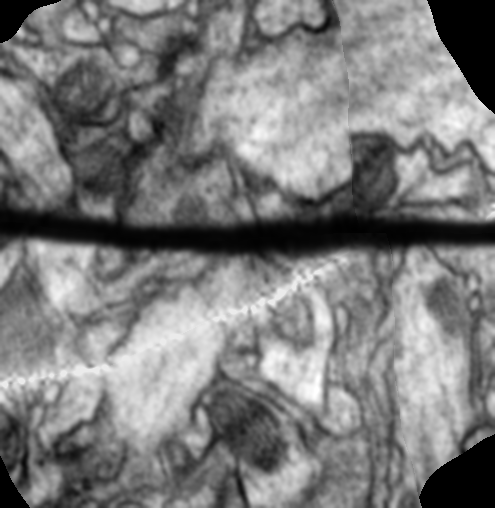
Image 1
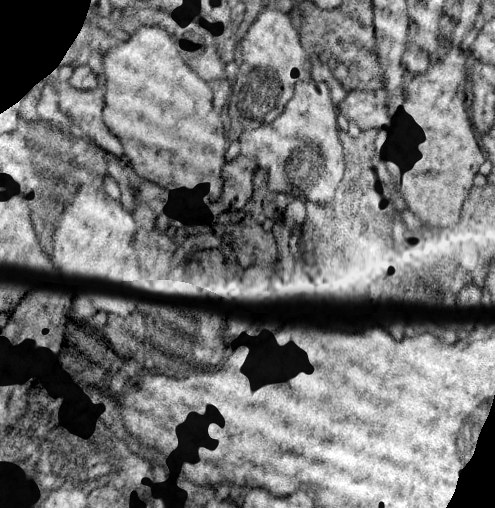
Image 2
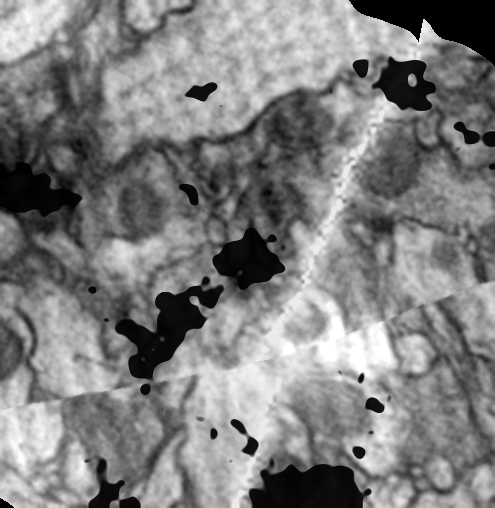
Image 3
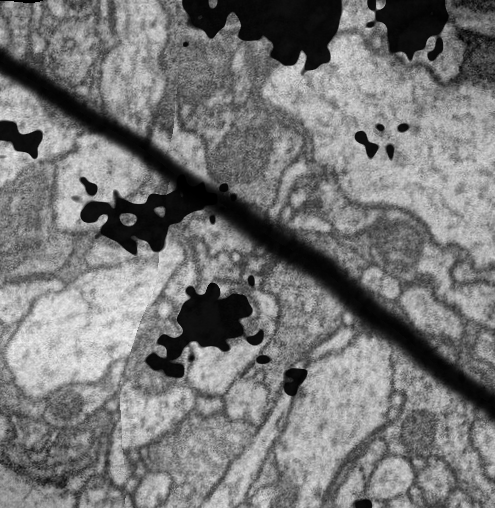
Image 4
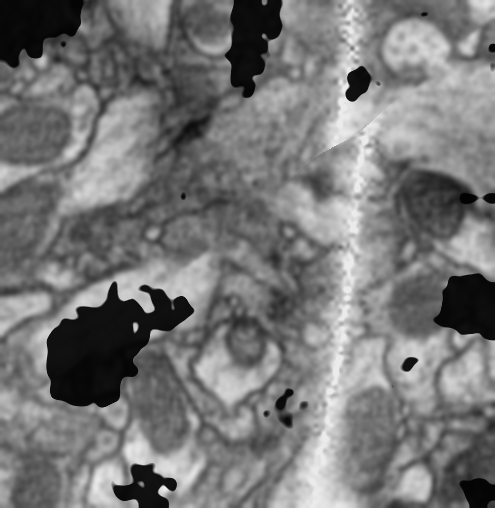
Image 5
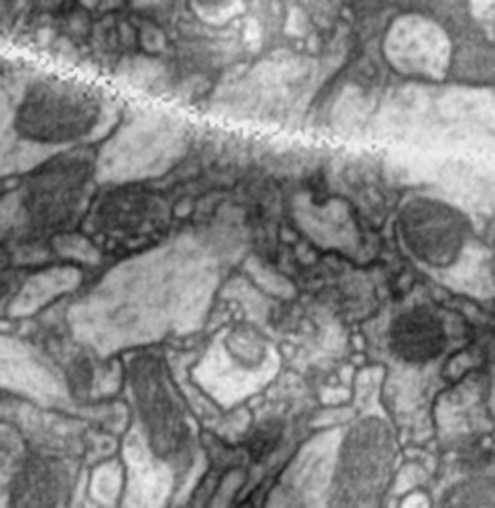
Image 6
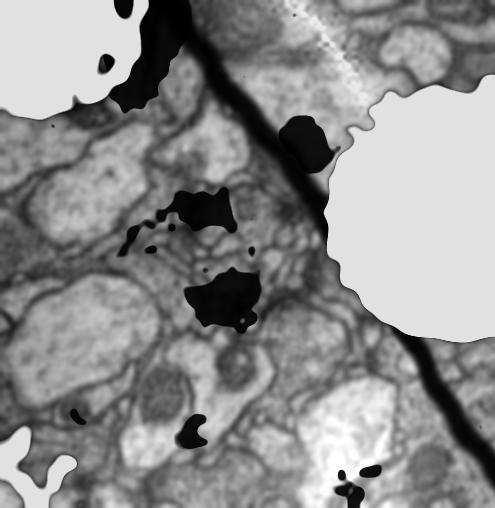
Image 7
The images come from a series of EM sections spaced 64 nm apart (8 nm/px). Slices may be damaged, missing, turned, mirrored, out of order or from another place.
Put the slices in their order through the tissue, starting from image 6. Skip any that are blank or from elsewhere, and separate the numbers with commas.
6, 5, 1, 3, 4, 2, 7

